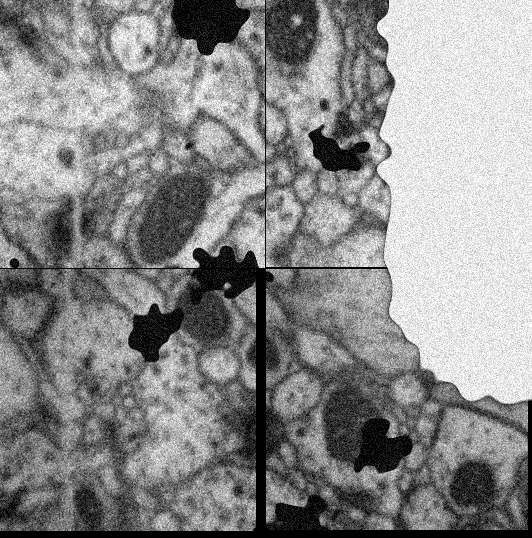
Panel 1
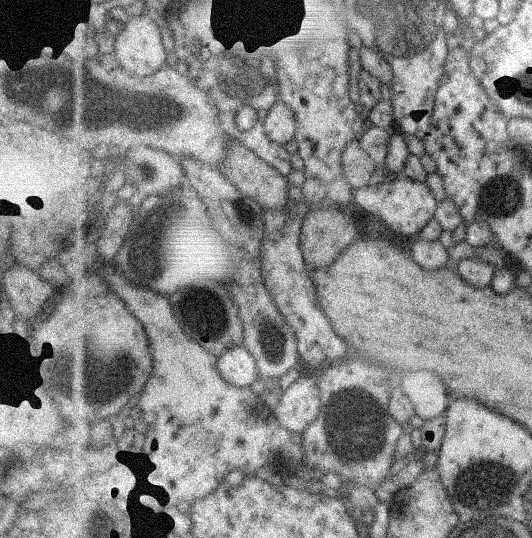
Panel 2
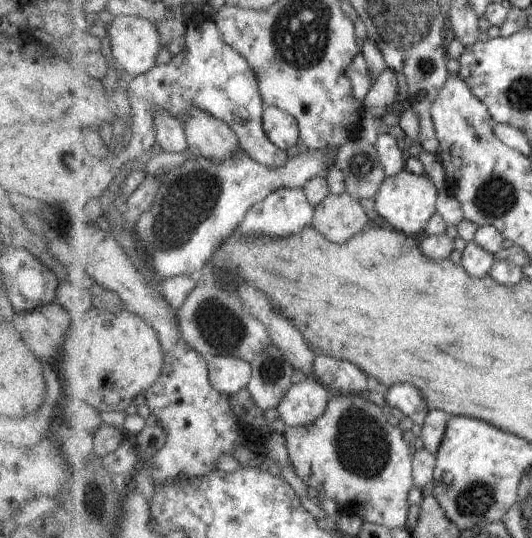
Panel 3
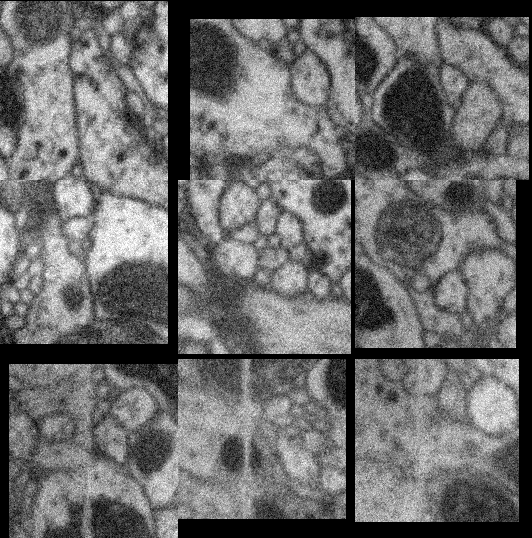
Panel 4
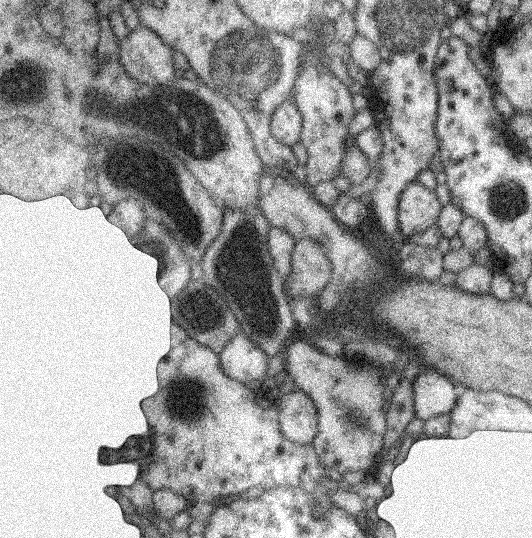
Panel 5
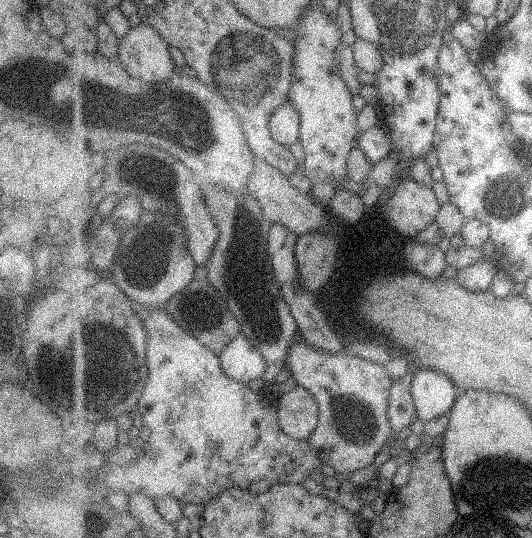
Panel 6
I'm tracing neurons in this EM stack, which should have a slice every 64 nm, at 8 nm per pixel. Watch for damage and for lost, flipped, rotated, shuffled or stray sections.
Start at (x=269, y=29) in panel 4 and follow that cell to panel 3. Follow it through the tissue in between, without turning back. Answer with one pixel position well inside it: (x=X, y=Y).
(x=230, y=374)

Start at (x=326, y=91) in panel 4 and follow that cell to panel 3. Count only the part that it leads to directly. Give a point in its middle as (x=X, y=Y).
(x=305, y=402)

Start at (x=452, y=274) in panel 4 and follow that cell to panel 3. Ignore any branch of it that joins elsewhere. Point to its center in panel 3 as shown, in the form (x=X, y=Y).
(x=283, y=130)

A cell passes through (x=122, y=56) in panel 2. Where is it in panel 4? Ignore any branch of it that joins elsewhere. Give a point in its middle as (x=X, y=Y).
(x=494, y=407)

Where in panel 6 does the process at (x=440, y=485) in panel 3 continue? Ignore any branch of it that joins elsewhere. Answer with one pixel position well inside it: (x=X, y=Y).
(x=500, y=465)

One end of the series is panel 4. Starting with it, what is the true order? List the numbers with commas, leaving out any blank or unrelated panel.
4, 5, 6, 2, 1, 3

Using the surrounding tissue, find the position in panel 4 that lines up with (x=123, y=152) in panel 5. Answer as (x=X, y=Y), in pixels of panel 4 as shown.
(x=464, y=494)

